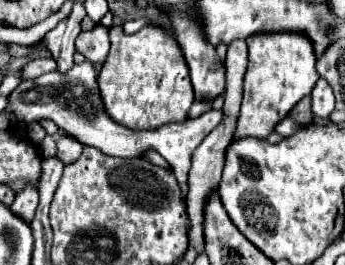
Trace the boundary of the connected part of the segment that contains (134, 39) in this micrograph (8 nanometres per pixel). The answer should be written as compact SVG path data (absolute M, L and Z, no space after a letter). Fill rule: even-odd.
M121 26L111 28L111 50L99 72L99 90L107 114L129 130L153 130L169 122L183 122L195 100L181 46L169 30L157 30L157 26L145 26L131 36L123 34Z

